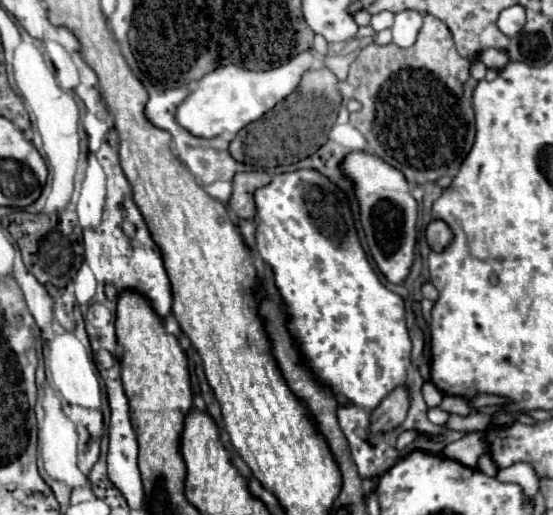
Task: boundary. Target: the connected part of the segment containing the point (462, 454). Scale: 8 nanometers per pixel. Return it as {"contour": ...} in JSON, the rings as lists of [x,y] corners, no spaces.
{"contour":[[[475,431],[475,433],[465,435],[463,439],[447,445],[443,455],[449,459],[455,459],[467,467],[477,467],[479,455],[487,453],[487,449],[489,449],[489,445],[485,441],[485,431]]]}

